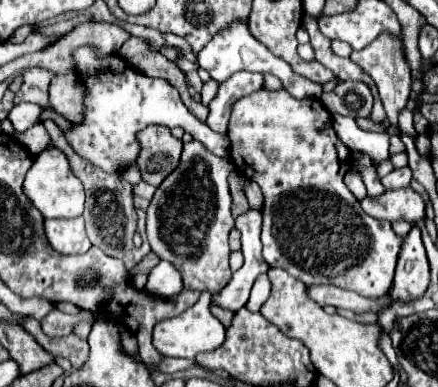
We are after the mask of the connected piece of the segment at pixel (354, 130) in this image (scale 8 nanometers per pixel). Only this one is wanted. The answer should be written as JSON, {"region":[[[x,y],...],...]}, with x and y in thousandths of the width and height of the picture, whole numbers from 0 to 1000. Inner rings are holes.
{"region":[[[763,297],[763,333],[785,359],[785,370],[804,390],[826,390],[836,395],[854,426],[877,416],[886,406],[886,344],[854,344],[854,339],[831,339],[813,323],[808,307]]]}

